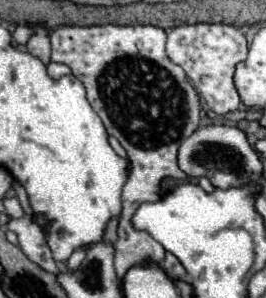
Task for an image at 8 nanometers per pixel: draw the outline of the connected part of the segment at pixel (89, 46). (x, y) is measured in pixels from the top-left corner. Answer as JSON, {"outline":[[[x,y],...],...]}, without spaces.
{"outline":[[[153,25],[59,27],[59,29],[55,29],[55,31],[51,33],[51,47],[53,47],[51,61],[65,63],[65,65],[71,67],[73,75],[75,75],[75,77],[85,85],[85,89],[87,89],[87,99],[89,99],[91,107],[95,109],[95,113],[101,117],[101,121],[103,121],[107,133],[109,133],[111,137],[115,137],[115,139],[123,145],[123,149],[125,149],[127,155],[129,155],[129,161],[131,161],[131,165],[133,165],[133,171],[129,173],[129,179],[127,179],[127,183],[125,183],[125,187],[123,187],[123,211],[121,211],[119,227],[117,227],[117,235],[119,235],[119,239],[117,239],[117,243],[115,243],[115,271],[117,271],[117,277],[119,277],[119,279],[123,279],[123,275],[127,273],[127,269],[133,267],[133,265],[145,265],[145,263],[149,263],[149,261],[155,261],[155,263],[161,263],[161,261],[163,261],[163,257],[165,257],[165,249],[163,249],[163,245],[157,243],[157,241],[155,241],[147,231],[137,231],[137,229],[131,225],[131,217],[135,215],[135,211],[137,211],[137,207],[139,207],[141,203],[159,201],[159,189],[161,189],[161,181],[163,181],[163,179],[167,179],[167,177],[171,177],[171,179],[185,179],[185,173],[177,167],[177,149],[179,149],[181,141],[183,141],[185,137],[189,137],[189,135],[199,127],[199,121],[197,121],[197,101],[199,101],[199,95],[197,95],[197,91],[193,89],[193,85],[187,81],[185,71],[183,71],[179,65],[175,65],[175,63],[167,57],[167,53],[165,53],[165,39],[167,39],[167,33],[165,33],[163,29],[159,29],[159,27],[153,27]]]}

